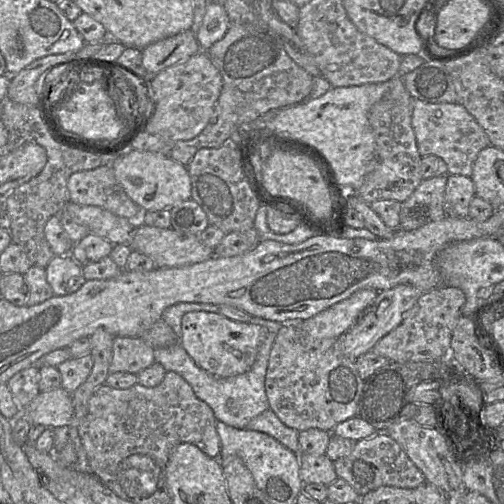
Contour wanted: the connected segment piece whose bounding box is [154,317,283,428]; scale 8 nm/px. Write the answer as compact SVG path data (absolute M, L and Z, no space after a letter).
M251 317L250 323L264 326L267 329L267 336L260 345L251 368L247 372L236 376L228 378L215 377L196 365L179 343L170 347L154 349L155 362L160 363L166 372L173 371L179 374L191 386L197 398L210 406L218 421L235 428L246 428L254 417L269 408L265 392L265 375L271 348L279 329L283 325L283 323L258 317Z

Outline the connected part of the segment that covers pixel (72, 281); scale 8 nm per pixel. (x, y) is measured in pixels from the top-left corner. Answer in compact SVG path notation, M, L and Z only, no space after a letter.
M54 256L45 267L46 278L55 296L66 296L84 283L82 266L71 256Z

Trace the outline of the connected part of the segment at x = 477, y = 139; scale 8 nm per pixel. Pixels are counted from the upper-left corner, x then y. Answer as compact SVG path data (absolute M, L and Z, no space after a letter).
M415 100L411 125L420 156L435 155L441 158L447 165L448 175L471 178L473 164L478 154L490 145L483 128L465 107L458 103L430 103Z

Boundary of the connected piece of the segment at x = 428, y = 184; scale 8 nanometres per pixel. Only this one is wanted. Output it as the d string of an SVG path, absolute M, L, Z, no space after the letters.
M448 176L424 179L414 192L401 203L400 228L418 229L446 217L444 193Z

